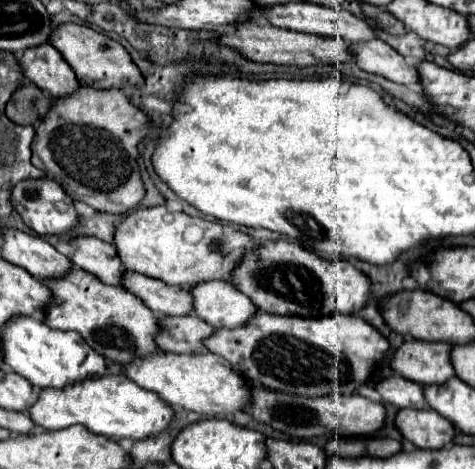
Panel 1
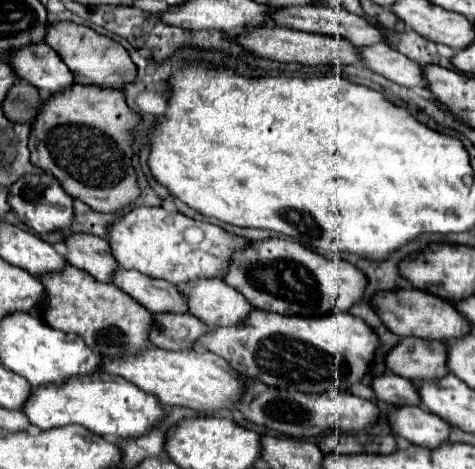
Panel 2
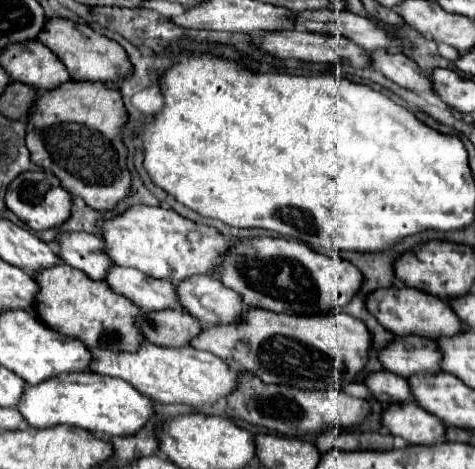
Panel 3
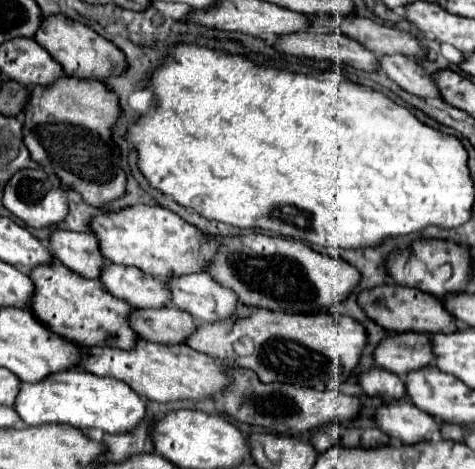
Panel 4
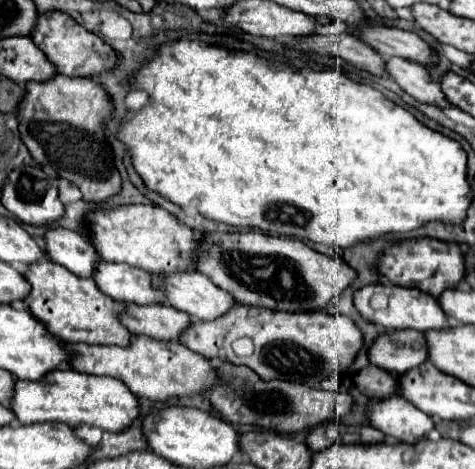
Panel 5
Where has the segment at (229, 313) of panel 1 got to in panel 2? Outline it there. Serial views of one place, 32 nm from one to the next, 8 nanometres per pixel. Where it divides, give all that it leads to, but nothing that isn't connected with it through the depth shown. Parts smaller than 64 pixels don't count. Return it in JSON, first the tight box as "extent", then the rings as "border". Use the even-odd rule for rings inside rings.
{"extent":[180,278,252,328],"border":[[[196,278],[190,284],[182,284],[180,292],[188,298],[188,312],[208,324],[210,328],[216,326],[234,326],[240,324],[252,310],[252,306],[246,302],[246,298],[240,292],[234,292],[234,288],[226,286],[220,278]]]}

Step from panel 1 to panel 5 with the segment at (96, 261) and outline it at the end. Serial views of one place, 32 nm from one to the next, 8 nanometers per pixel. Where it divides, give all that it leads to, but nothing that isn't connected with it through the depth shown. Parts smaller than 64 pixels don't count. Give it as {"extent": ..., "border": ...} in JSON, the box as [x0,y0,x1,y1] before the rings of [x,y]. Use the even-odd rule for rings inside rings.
{"extent":[44,228,100,278],"border":[[[52,228],[44,234],[44,252],[48,258],[76,276],[90,278],[96,268],[96,260],[100,256],[92,248],[92,240],[86,232],[74,232],[66,228]]]}

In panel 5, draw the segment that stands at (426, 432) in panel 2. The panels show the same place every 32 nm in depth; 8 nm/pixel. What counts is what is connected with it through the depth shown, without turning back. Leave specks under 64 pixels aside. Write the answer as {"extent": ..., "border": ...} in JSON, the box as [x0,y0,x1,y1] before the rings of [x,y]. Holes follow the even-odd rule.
{"extent":[366,396,434,442],"border":[[[392,396],[392,400],[370,402],[366,406],[366,418],[374,428],[398,442],[416,442],[434,430],[434,420],[412,406],[402,396]]]}

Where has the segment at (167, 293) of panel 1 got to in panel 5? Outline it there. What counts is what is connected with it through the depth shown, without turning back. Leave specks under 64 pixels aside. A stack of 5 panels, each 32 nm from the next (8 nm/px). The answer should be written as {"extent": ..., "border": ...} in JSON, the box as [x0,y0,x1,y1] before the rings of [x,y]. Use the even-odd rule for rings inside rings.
{"extent":[92,260,166,304],"border":[[[100,260],[92,278],[102,294],[118,302],[134,302],[134,304],[166,302],[164,294],[152,284],[150,274],[140,268],[132,268],[128,264],[112,264]]]}

